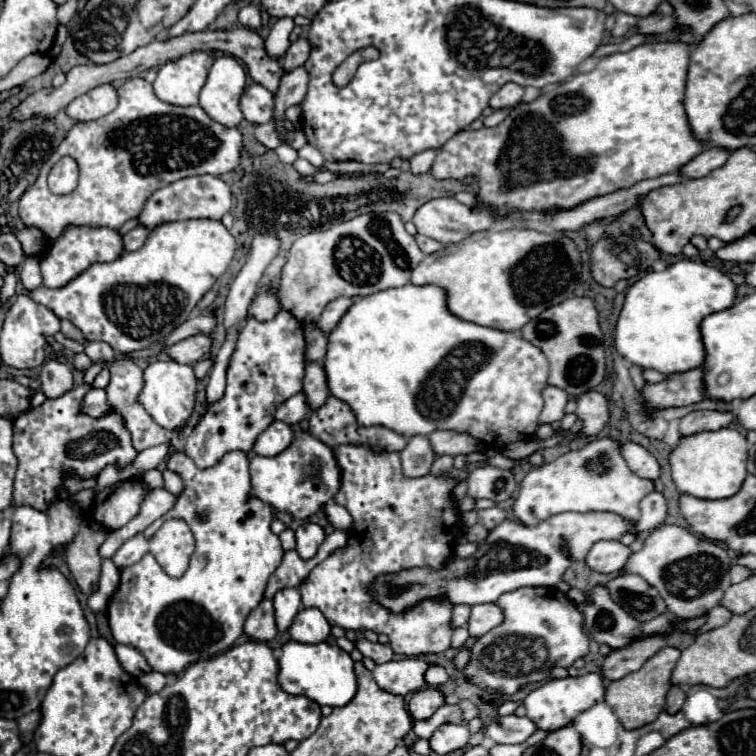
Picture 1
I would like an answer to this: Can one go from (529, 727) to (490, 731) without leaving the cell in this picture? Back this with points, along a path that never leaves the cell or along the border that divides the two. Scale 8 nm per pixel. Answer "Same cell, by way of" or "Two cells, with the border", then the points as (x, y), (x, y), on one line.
Same cell, by way of (521, 736)

